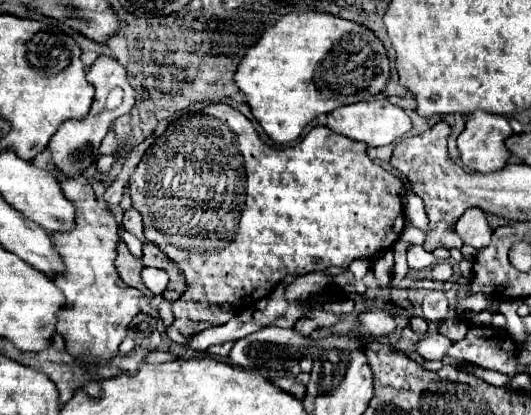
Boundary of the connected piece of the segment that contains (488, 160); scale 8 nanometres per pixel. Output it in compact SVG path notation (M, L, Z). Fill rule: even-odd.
M474 113L472 117L468 117L464 133L460 133L458 137L462 163L480 173L502 169L510 157L510 151L504 143L510 135L512 127L506 117Z

